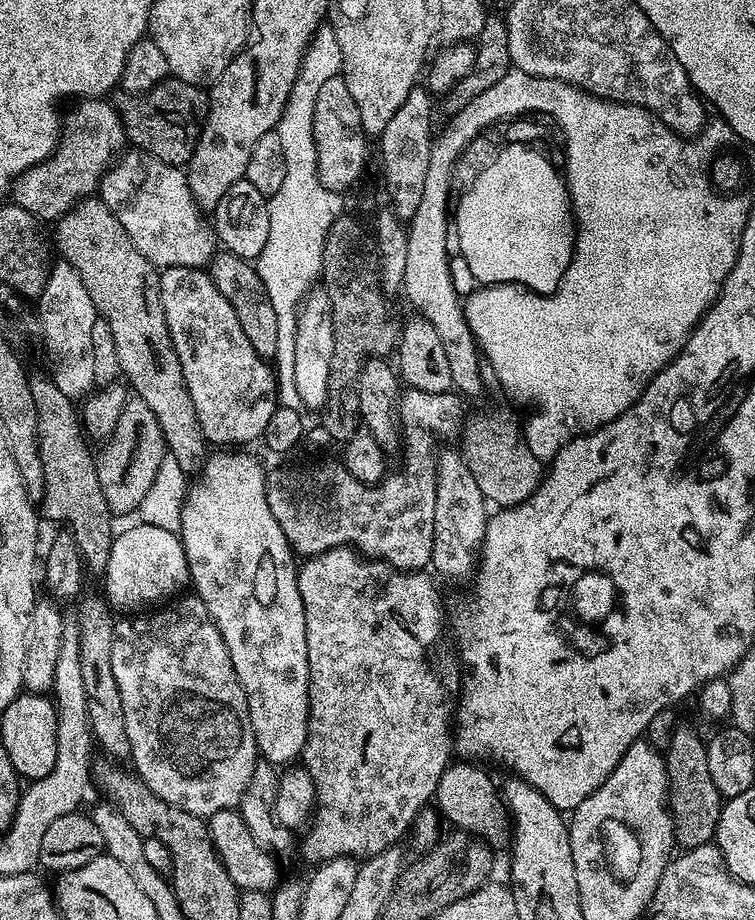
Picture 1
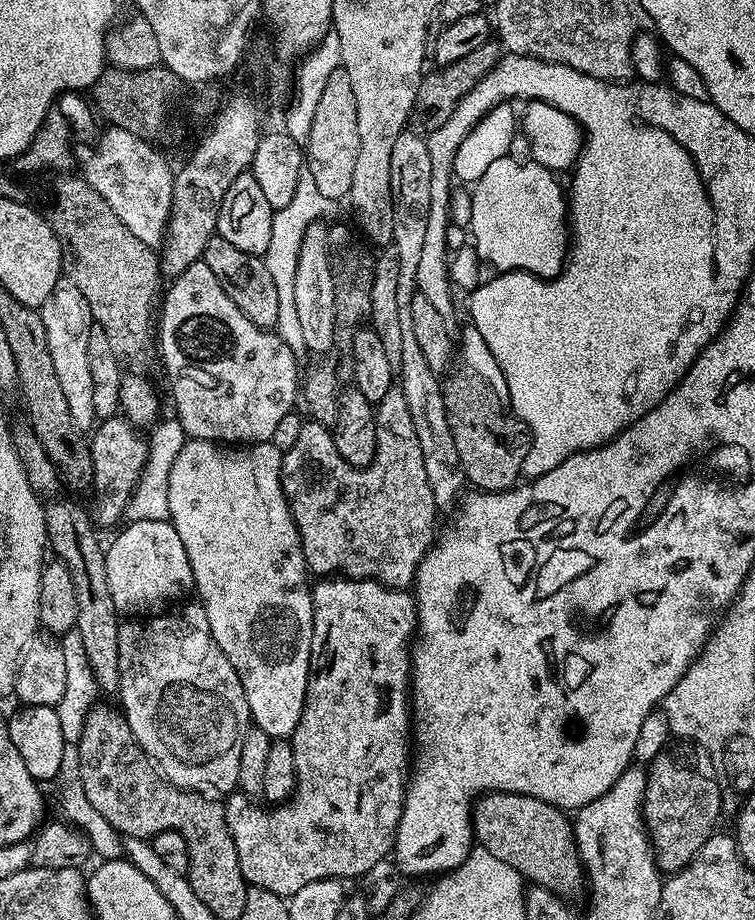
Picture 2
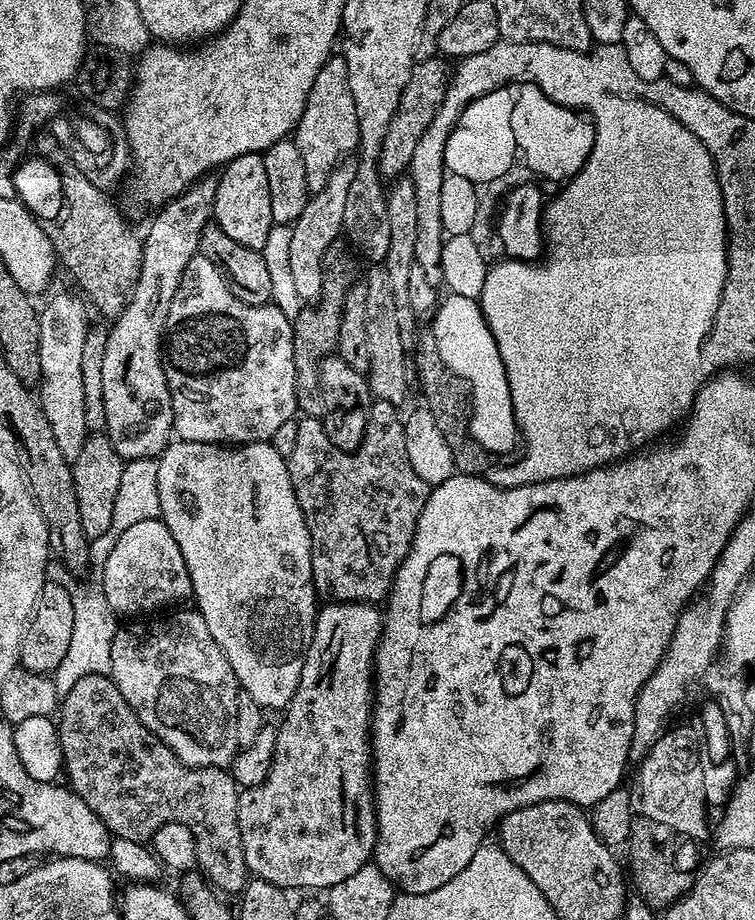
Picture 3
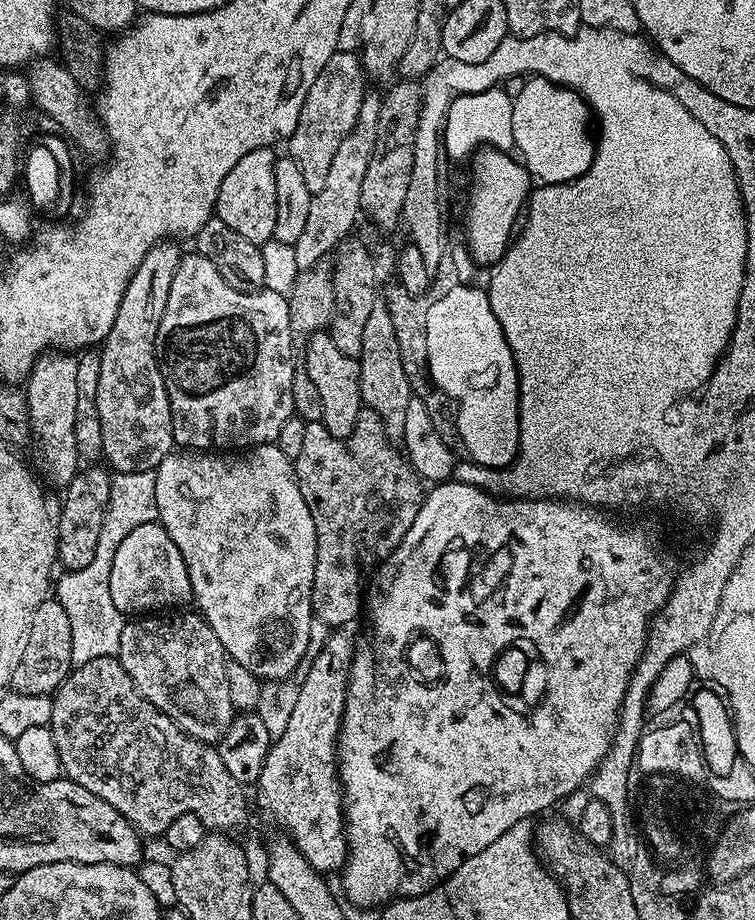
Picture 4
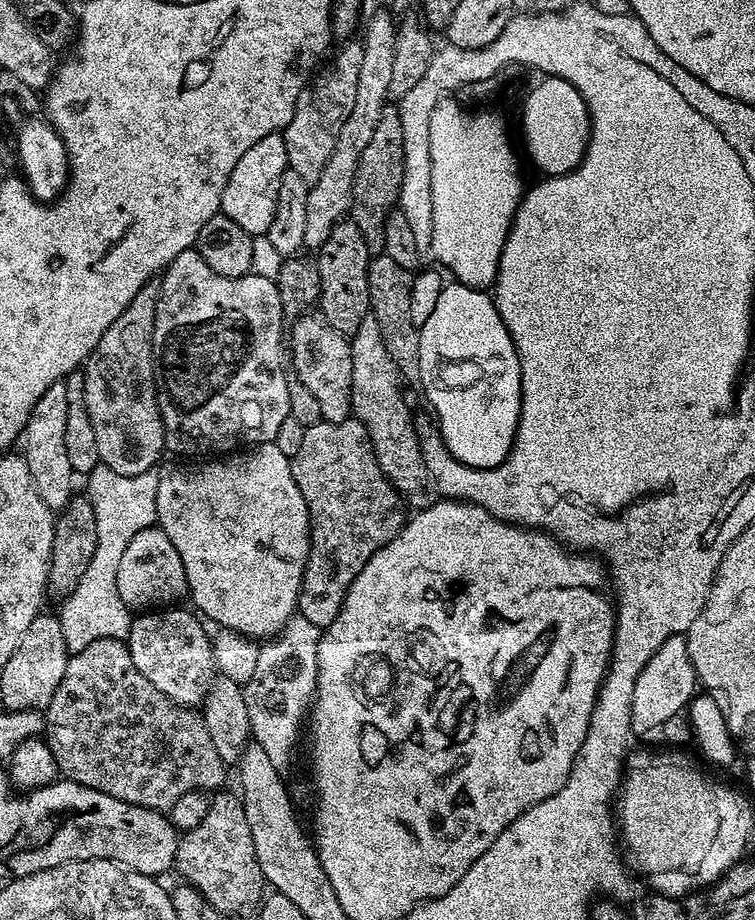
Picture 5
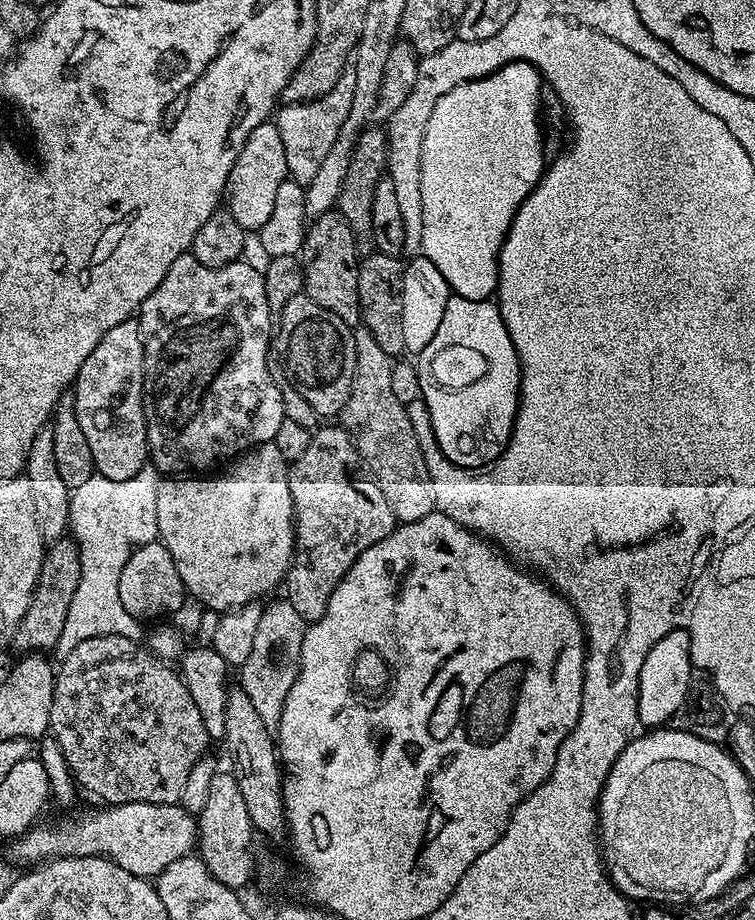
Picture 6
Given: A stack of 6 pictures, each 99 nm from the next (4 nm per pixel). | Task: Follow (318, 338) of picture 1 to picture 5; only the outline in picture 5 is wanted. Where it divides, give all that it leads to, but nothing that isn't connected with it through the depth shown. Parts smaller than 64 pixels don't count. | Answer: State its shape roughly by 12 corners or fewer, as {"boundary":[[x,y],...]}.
{"boundary":[[366,20],[354,110],[306,198],[304,248],[349,215],[358,158],[389,103],[398,20]]}

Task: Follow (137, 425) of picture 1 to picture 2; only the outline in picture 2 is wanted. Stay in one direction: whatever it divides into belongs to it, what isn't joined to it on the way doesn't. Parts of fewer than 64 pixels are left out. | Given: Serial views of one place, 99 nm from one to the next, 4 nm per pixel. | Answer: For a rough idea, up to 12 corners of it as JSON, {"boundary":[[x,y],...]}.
{"boundary":[[117,414],[95,425],[95,523],[119,525],[146,466],[145,433]]}

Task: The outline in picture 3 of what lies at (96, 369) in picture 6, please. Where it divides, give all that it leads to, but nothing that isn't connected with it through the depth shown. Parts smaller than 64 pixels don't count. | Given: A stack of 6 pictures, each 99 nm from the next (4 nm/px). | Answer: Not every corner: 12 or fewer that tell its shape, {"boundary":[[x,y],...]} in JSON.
{"boundary":[[195,180],[143,233],[108,328],[102,402],[126,462],[174,436],[162,345],[182,270],[213,219]]}

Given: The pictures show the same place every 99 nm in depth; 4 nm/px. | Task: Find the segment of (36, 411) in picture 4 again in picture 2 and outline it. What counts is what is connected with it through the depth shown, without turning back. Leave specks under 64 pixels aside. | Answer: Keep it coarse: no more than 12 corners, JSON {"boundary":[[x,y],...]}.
{"boundary":[[62,278],[38,311],[80,433],[97,423],[86,355],[94,323]]}

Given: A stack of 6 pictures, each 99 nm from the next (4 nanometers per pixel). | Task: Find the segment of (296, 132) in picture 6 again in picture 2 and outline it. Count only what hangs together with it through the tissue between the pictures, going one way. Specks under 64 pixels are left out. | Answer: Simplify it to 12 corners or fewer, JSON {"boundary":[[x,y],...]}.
{"boundary":[[334,70],[306,137],[306,171],[343,201],[358,163],[350,74]]}

